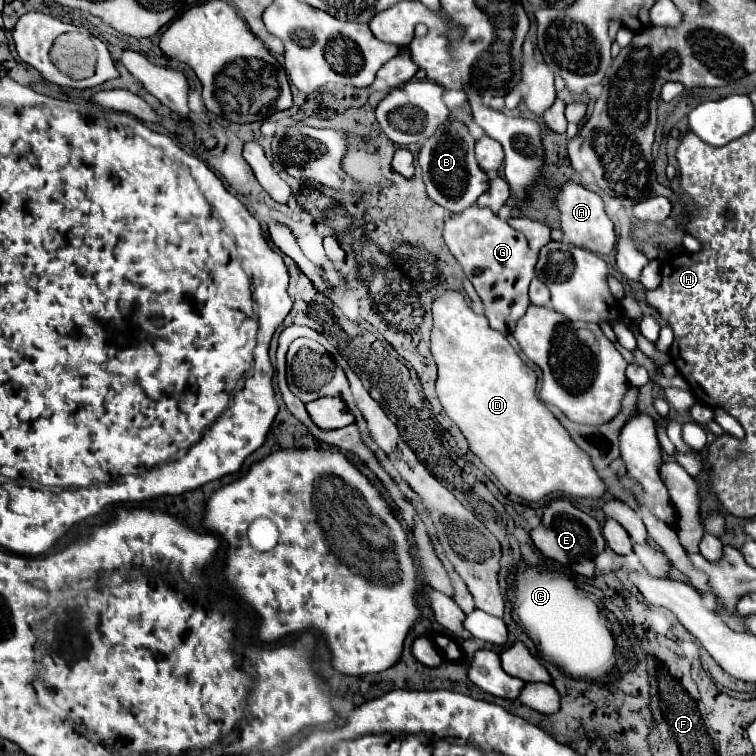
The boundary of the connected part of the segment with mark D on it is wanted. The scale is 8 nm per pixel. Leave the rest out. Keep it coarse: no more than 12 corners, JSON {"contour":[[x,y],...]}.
{"contour":[[459,291],[433,301],[437,397],[509,493],[597,499],[535,371]]}

